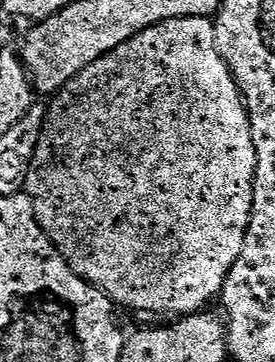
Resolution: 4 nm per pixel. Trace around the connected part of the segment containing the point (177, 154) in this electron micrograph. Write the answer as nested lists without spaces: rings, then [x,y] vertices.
[[[209,17],[172,19],[162,21],[156,27],[148,27],[148,31],[140,31],[140,35],[128,39],[80,71],[80,75],[71,79],[53,101],[48,109],[42,138],[36,147],[36,155],[30,164],[30,172],[24,182],[42,230],[62,252],[67,263],[87,283],[102,290],[115,306],[122,308],[123,305],[126,309],[144,313],[172,313],[174,317],[203,310],[206,303],[221,294],[224,279],[240,255],[243,235],[251,217],[251,203],[254,201],[256,167],[255,144],[252,143],[246,104],[242,102],[242,90],[214,45],[213,20]]]

